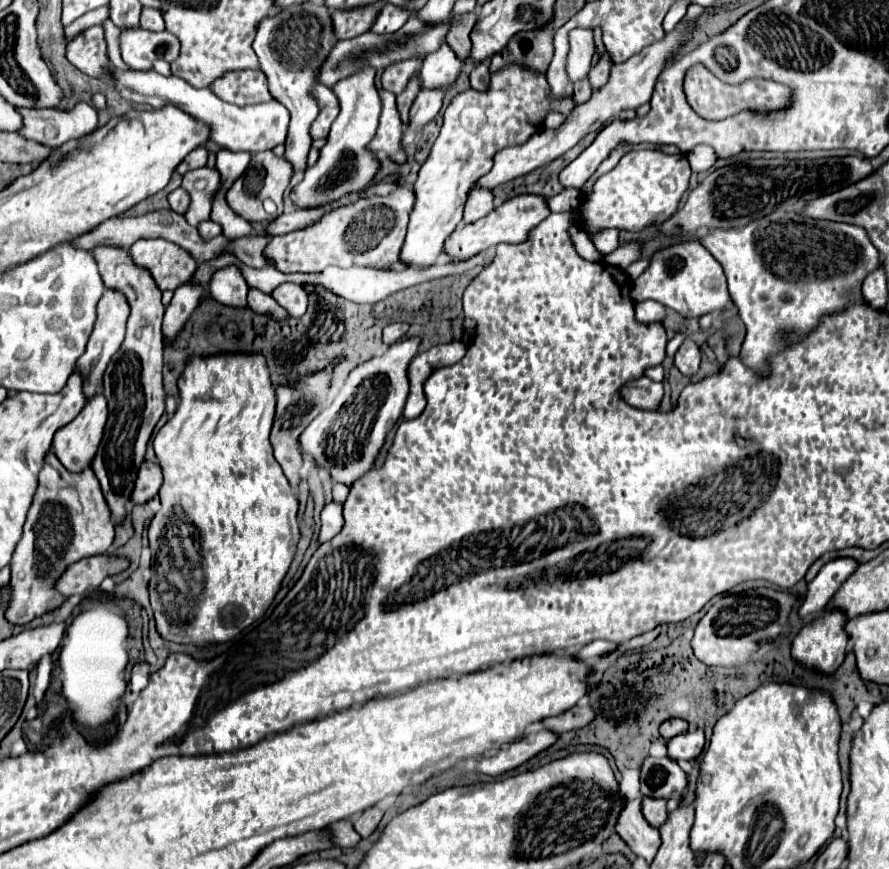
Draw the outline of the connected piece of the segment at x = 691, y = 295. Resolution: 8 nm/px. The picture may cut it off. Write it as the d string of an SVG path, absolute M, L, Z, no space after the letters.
M683 241L655 251L649 259L649 267L635 279L631 297L637 303L645 299L659 301L683 317L703 317L713 311L725 311L731 303L723 267L699 241Z

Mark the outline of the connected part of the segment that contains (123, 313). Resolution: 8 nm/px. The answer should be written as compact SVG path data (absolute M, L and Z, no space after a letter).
M105 289L103 297L97 303L97 323L95 323L95 329L93 329L93 333L89 337L89 343L87 343L85 353L79 357L79 363L77 363L77 369L81 369L83 375L85 375L83 391L85 391L85 397L87 399L91 399L91 395L95 395L97 383L101 381L107 363L111 361L111 357L117 353L117 349L123 343L125 323L127 323L129 313L131 313L131 307L127 303L127 297L119 289Z

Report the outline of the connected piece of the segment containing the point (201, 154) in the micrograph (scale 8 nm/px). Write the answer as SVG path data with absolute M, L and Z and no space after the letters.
M199 145L199 147L195 147L195 149L183 159L183 163L177 165L177 171L179 171L181 175L185 175L187 171L197 169L197 167L203 167L205 163L207 163L207 149Z

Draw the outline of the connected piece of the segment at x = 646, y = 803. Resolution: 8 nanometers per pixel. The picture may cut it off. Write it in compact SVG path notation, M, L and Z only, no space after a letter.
M643 799L643 817L651 827L659 827L667 817L667 807L663 799Z

